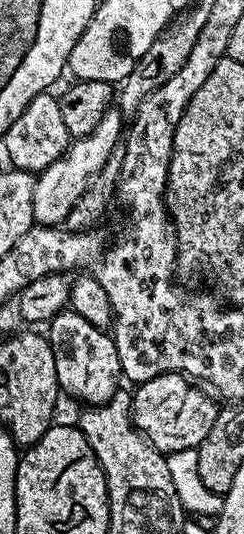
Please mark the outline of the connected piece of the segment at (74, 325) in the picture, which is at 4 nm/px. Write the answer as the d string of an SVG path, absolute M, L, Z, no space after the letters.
M67 307L57 313L48 323L48 340L56 355L56 379L59 390L78 401L83 406L103 405L116 395L123 380L120 355L116 351L113 336L105 329L98 329L84 315Z

